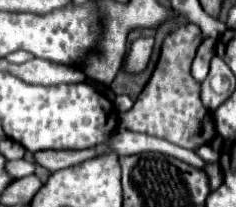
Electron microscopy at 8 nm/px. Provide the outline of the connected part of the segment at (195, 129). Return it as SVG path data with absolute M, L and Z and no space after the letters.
M183 24L165 38L161 58L151 80L137 96L133 108L119 116L119 128L157 136L187 150L197 150L205 144L211 144L219 136L213 114L201 102L201 84L191 76L191 62L199 44L201 30L195 24Z

